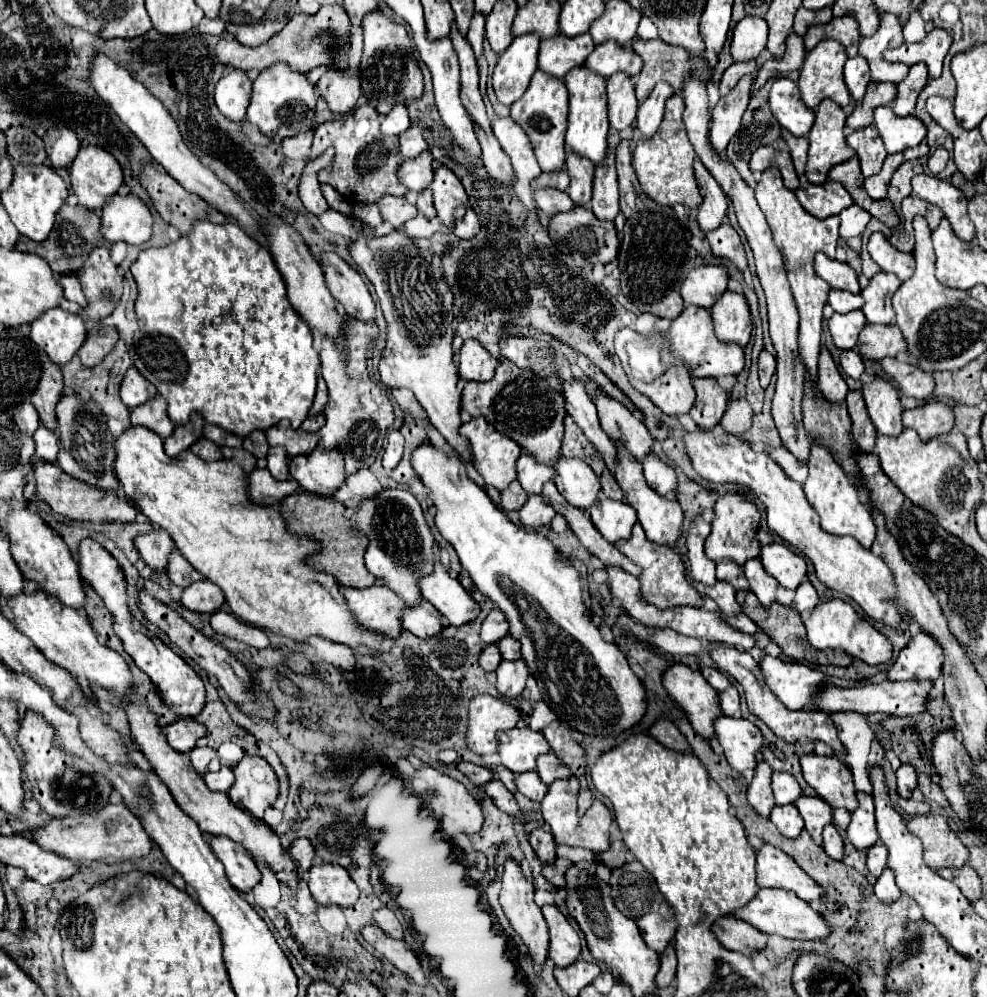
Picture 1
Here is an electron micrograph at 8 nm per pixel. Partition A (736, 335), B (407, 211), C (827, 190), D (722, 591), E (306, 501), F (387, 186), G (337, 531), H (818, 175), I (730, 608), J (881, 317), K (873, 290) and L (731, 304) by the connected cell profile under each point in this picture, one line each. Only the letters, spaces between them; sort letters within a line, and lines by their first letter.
A L
B
C
D I
E G
F
H
J K

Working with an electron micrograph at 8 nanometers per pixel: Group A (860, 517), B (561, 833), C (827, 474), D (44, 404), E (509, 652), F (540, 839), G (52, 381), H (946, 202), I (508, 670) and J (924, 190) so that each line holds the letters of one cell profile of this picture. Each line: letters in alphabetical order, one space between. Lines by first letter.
A C
B
D G
E
F
H J
I

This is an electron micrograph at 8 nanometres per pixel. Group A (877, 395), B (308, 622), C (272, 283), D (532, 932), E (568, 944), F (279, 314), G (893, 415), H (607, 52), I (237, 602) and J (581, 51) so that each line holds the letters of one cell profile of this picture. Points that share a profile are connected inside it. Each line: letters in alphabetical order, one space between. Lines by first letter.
A G
B I
C F
D
E
H
J

